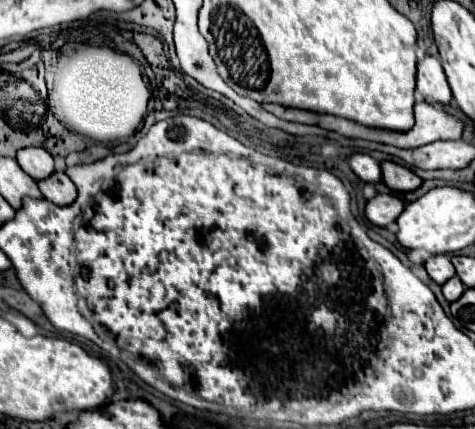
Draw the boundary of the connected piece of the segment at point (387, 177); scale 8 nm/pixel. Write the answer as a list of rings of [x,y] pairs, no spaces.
[[[392,161],[382,163],[382,175],[384,175],[384,183],[398,193],[408,193],[422,185],[422,179],[418,175],[414,175],[410,169],[396,165]]]

